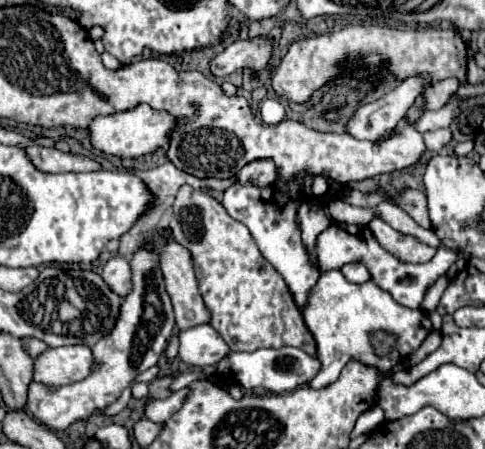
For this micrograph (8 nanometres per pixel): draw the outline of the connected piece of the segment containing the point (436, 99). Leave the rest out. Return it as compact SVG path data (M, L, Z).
M446 79L446 81L440 81L438 85L426 89L426 99L428 99L428 107L444 107L448 103L448 99L456 93L458 89L458 81L454 79Z

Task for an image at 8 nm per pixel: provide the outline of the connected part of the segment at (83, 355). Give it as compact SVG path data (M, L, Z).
M86 345L46 349L34 359L34 381L58 387L82 381L90 375L92 351Z

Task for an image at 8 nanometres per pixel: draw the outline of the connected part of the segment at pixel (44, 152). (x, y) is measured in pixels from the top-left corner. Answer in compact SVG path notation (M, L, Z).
M42 145L24 147L32 165L44 173L66 173L66 171L98 171L100 165L88 157L78 157L72 153L62 153L58 149L48 149Z

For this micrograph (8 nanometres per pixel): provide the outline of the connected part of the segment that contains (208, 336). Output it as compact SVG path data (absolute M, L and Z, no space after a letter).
M196 325L180 331L180 359L188 365L206 367L216 365L226 353L230 353L228 345L214 331L212 325Z

